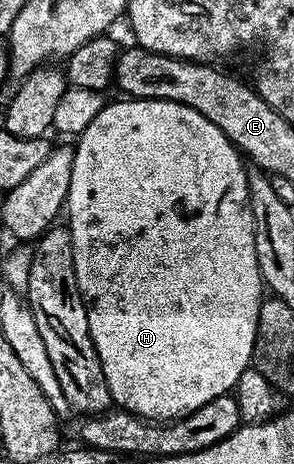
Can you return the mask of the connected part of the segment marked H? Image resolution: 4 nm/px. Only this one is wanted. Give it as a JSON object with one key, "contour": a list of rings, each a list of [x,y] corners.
{"contour":[[[120,100],[124,101],[105,104],[104,109],[98,111],[94,123],[90,123],[90,127],[79,134],[77,141],[80,142],[75,142],[70,191],[66,202],[66,228],[72,232],[78,291],[84,300],[90,335],[98,351],[112,400],[119,408],[129,409],[147,421],[163,423],[176,421],[198,411],[198,407],[210,403],[210,399],[231,394],[242,371],[252,365],[258,311],[262,300],[262,282],[256,254],[256,224],[248,198],[245,158],[221,129],[214,127],[214,123],[210,123],[210,119],[198,111],[173,101]]]}

